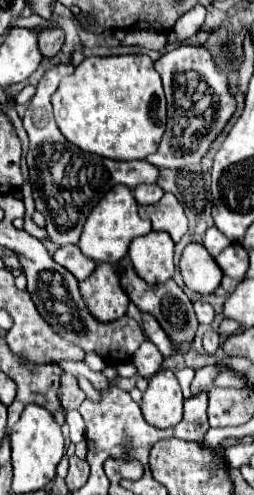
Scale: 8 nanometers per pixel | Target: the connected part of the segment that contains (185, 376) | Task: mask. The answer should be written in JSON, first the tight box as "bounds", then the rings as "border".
{"bounds":[176,368,196,399],"border":[[[183,368],[176,372],[176,377],[181,387],[184,399],[189,399],[192,396],[190,384],[195,376],[195,373],[196,370],[192,368]]]}

